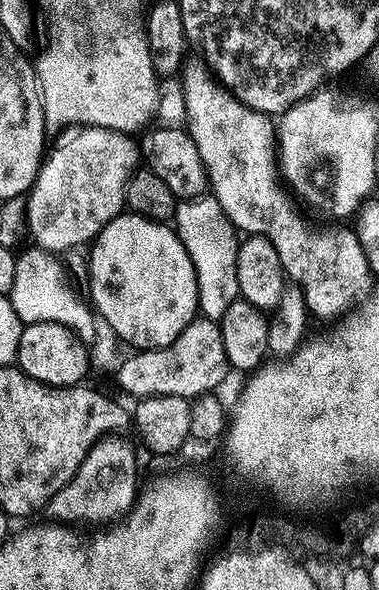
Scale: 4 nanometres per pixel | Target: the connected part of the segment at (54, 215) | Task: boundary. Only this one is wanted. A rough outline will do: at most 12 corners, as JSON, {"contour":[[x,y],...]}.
{"contour":[[54,135],[26,195],[41,250],[90,243],[124,209],[134,137]]}

